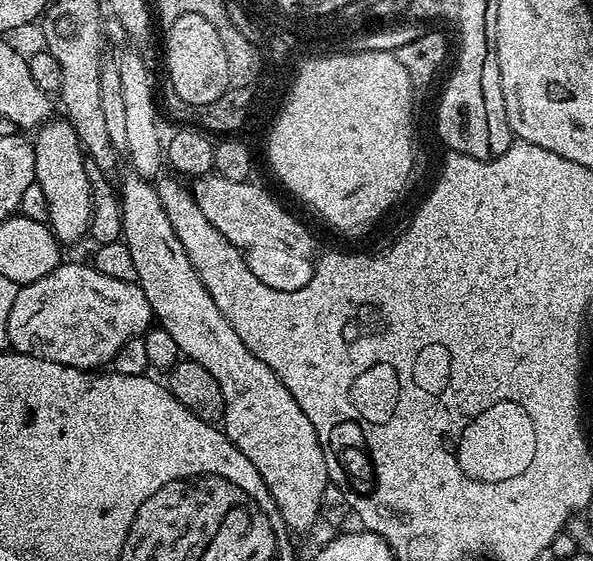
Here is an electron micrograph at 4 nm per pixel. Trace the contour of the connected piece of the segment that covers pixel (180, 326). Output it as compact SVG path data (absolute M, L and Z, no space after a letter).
M128 173L124 184L119 184L118 198L122 213L122 241L130 249L130 257L134 257L134 269L138 269L138 283L145 293L155 322L178 344L181 356L196 359L214 381L218 381L220 396L224 399L224 418L222 430L238 450L258 469L258 477L270 489L270 497L274 497L274 505L278 505L278 513L282 513L282 521L286 521L289 532L308 531L320 519L320 502L322 489L329 483L326 473L326 457L322 457L322 445L318 441L318 433L314 433L314 425L310 425L310 417L298 409L298 401L290 397L290 389L282 385L282 381L234 333L234 325L222 317L222 309L214 305L214 297L202 285L202 277L190 265L190 257L186 257L186 249L182 249L182 241L178 241L178 233L174 233L174 225L170 225L170 217L166 217L166 209L160 200L160 194L147 178L135 173Z

